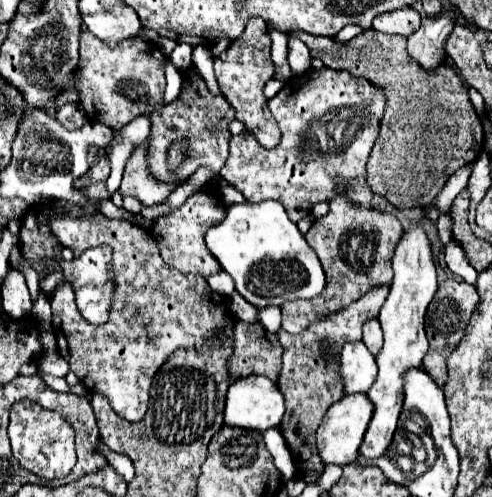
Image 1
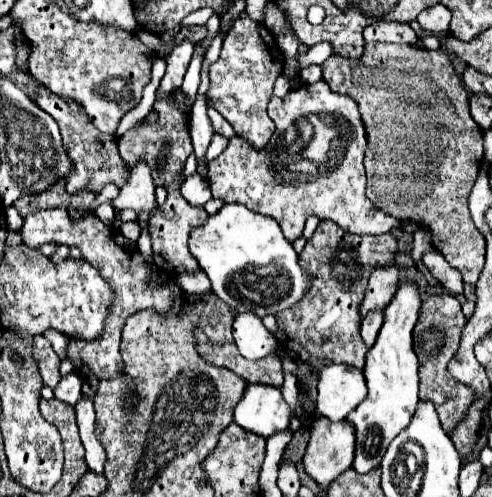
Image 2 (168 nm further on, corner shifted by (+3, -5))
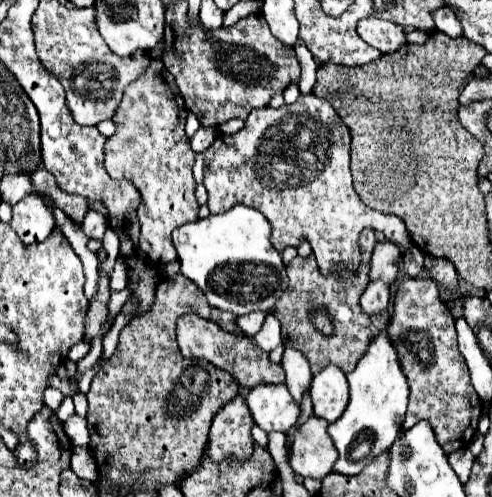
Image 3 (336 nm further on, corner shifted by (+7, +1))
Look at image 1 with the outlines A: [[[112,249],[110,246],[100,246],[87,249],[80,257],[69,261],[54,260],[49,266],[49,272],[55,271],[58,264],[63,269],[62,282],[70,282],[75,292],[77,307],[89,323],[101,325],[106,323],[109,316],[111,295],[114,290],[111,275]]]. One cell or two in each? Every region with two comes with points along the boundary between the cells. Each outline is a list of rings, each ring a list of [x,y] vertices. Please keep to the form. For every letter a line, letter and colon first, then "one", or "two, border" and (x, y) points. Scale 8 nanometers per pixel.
A: one

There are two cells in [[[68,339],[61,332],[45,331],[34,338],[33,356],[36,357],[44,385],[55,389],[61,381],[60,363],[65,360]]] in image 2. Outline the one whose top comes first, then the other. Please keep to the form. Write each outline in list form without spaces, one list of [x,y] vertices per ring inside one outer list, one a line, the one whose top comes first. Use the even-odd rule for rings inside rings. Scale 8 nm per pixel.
[[[45,331],[44,338],[51,343],[51,348],[53,348],[60,360],[65,360],[68,350],[68,339],[66,339],[66,336],[61,335],[61,332]]]
[[[44,335],[34,338],[33,351],[44,385],[55,389],[62,379],[60,373],[62,360],[55,354],[53,348],[51,348],[51,343],[44,338]]]

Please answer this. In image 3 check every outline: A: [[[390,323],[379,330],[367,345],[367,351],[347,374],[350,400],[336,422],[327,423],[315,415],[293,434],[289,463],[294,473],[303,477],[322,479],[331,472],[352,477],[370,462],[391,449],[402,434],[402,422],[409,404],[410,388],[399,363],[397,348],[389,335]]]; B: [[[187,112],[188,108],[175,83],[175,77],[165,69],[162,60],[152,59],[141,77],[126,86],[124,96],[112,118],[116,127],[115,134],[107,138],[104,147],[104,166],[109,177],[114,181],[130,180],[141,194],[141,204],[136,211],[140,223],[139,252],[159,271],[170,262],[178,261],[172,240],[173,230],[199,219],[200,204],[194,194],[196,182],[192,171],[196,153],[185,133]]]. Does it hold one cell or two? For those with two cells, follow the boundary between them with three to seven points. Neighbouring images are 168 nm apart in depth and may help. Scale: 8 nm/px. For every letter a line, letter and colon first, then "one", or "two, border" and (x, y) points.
A: two, border (330, 423), (327, 429), (328, 435), (337, 450), (337, 458), (332, 467), (334, 471)
B: one

